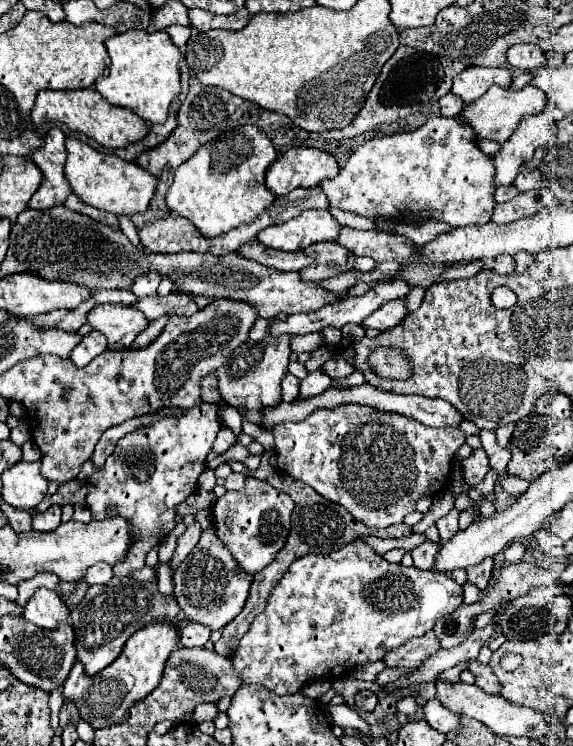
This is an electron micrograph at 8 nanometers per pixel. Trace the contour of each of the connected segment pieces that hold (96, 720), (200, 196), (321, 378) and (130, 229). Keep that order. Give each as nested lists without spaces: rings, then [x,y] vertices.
[[[156,622],[132,634],[122,654],[108,668],[104,668],[104,672],[100,672],[98,678],[88,676],[82,670],[80,662],[74,664],[70,676],[64,682],[64,690],[62,690],[64,700],[74,702],[80,712],[80,718],[86,720],[94,730],[124,722],[128,718],[128,708],[132,708],[132,704],[140,702],[144,696],[148,696],[148,692],[152,692],[160,684],[164,664],[170,652],[178,648],[178,638],[180,636],[174,624]]]
[[[236,126],[216,140],[200,146],[176,172],[168,188],[168,208],[188,218],[204,236],[220,236],[240,224],[252,222],[274,202],[274,192],[266,188],[266,168],[276,160],[272,140],[258,126]]]
[[[316,370],[312,374],[308,374],[302,382],[300,382],[300,396],[296,400],[306,400],[308,396],[316,396],[320,392],[324,392],[330,386],[332,378],[328,378],[322,370]]]
[[[118,216],[118,226],[130,238],[132,244],[140,246],[140,240],[138,240],[138,234],[136,234],[136,226],[134,226],[134,222],[128,216]]]

